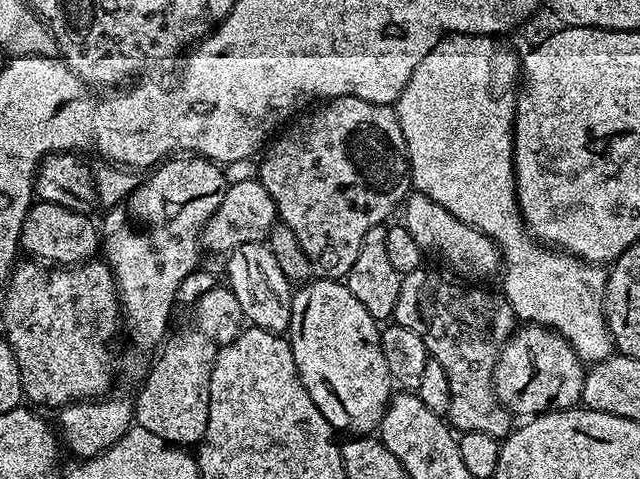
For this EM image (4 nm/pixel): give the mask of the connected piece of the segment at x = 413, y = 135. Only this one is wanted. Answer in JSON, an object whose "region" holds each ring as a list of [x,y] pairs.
{"region":[[[445,35],[418,69],[410,73],[406,89],[394,106],[402,137],[408,146],[408,170],[412,187],[419,194],[450,209],[458,221],[486,233],[500,249],[504,287],[502,294],[514,309],[517,320],[557,331],[585,364],[600,363],[614,353],[612,335],[604,320],[604,286],[608,276],[603,266],[586,263],[571,253],[549,249],[533,239],[516,198],[514,173],[514,125],[516,92],[520,81],[521,56],[503,38],[494,35]]]}

